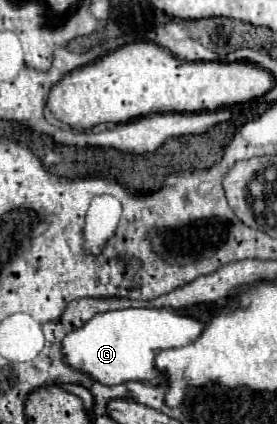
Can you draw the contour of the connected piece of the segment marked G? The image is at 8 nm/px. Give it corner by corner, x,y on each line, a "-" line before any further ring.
128,308
96,314
82,328
66,334
62,352
72,368
90,374
94,380
114,386
130,380
156,382
162,372
154,366
154,358
160,350
174,346
186,346
194,342
204,330
204,324
192,316
178,314
170,308

